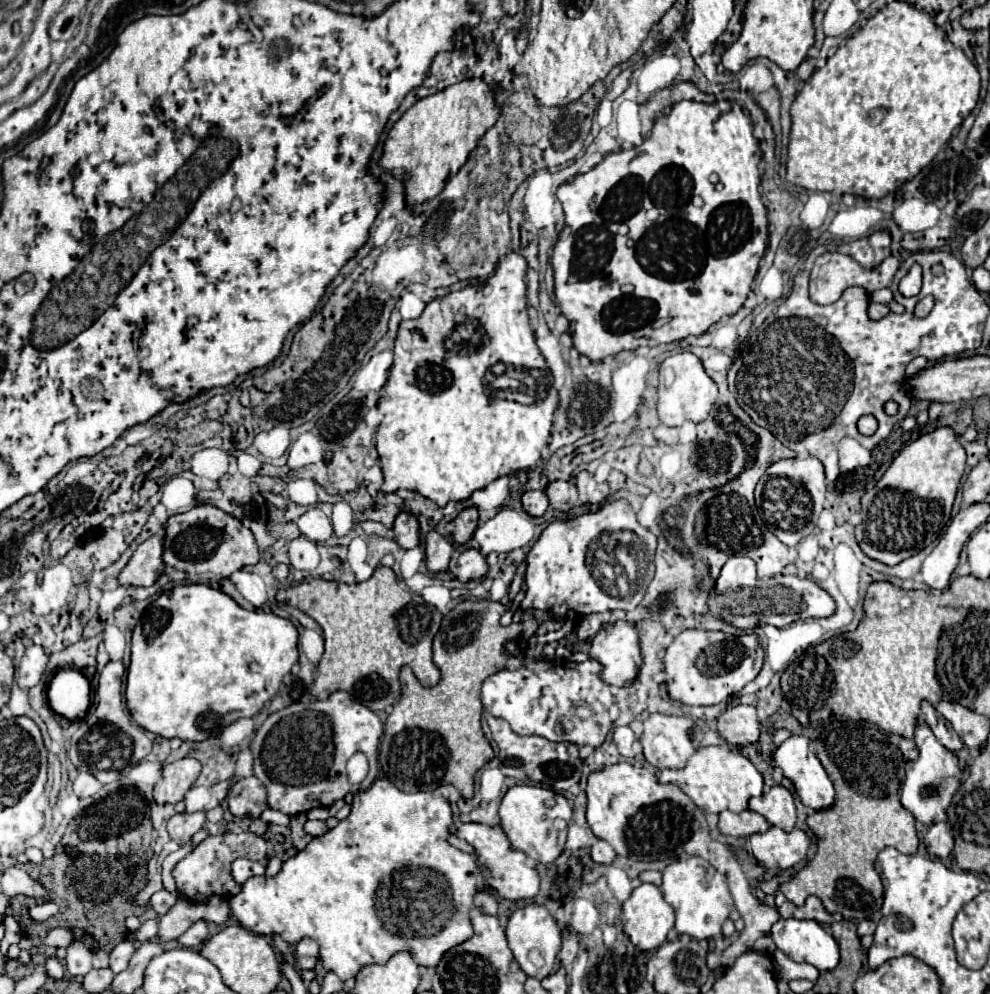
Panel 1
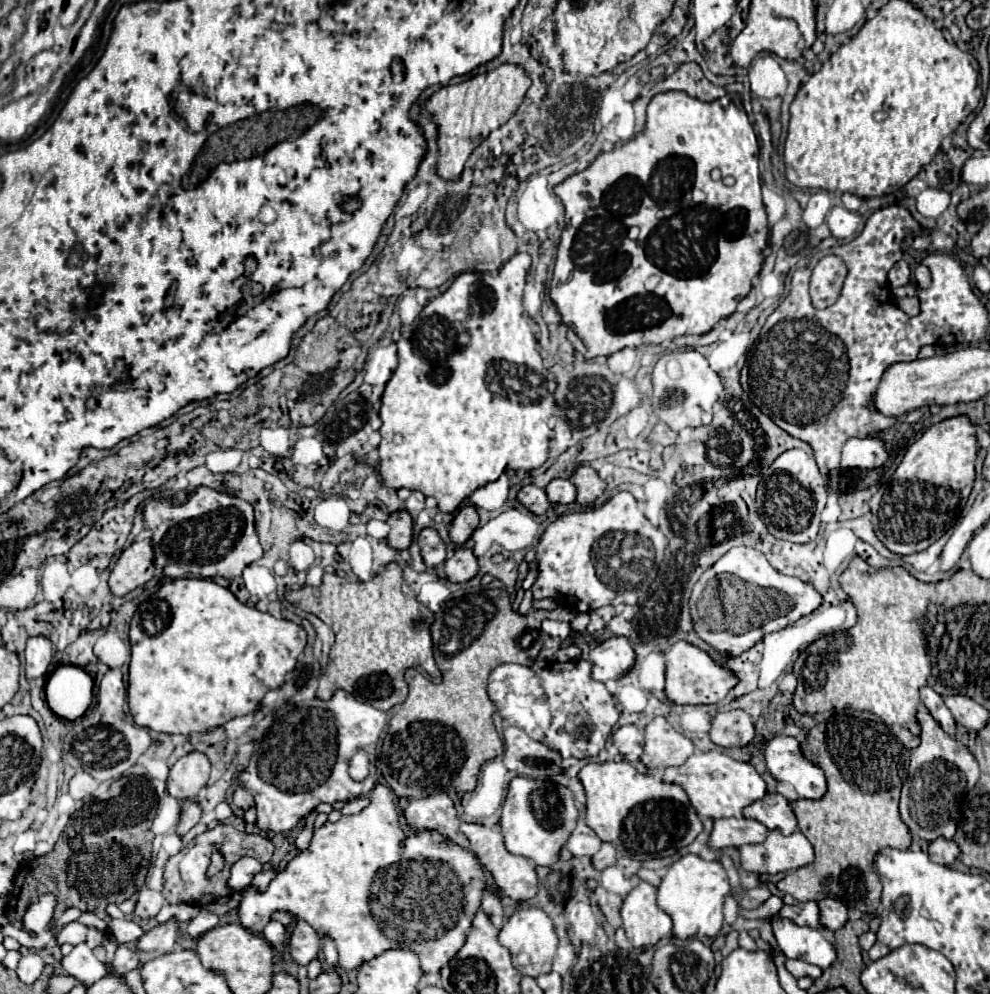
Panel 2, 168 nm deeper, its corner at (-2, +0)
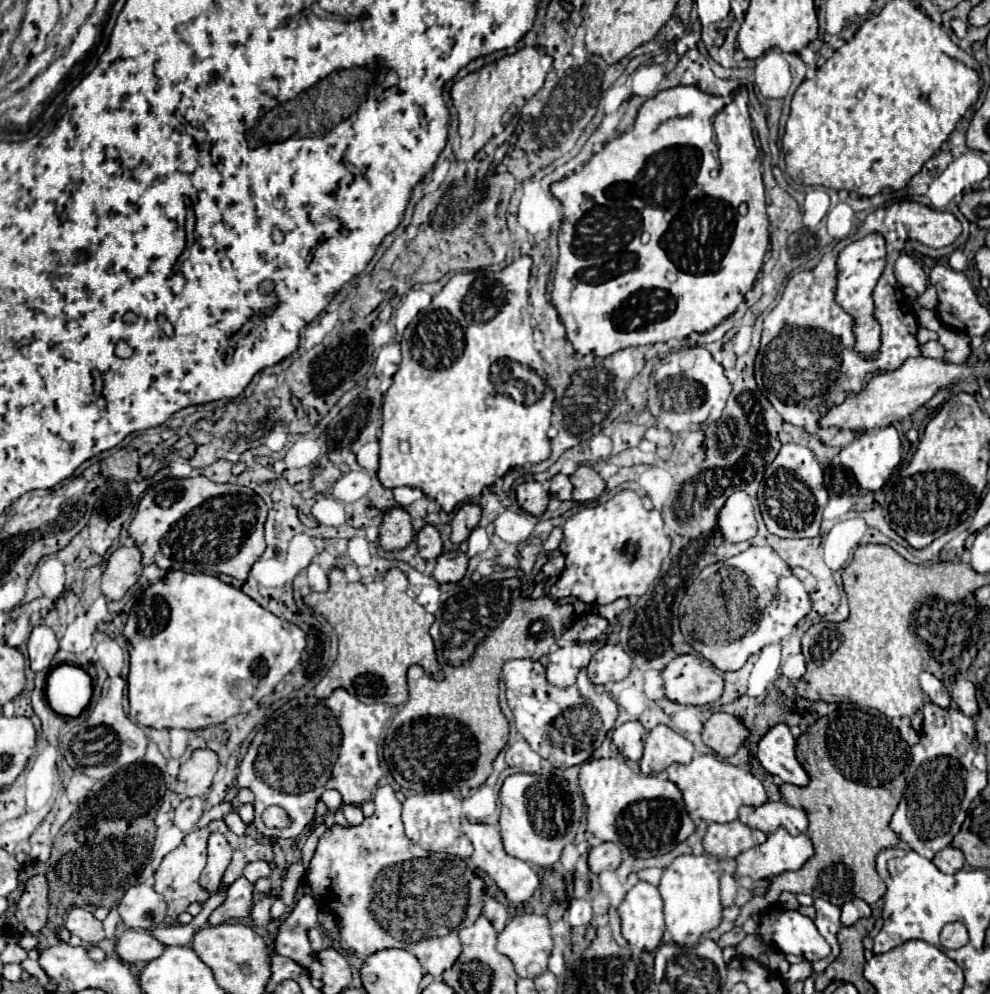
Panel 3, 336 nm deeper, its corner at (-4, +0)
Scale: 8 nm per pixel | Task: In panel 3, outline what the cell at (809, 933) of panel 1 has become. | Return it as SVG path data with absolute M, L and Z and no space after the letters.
M768 909L760 913L760 939L806 961L818 961L830 955L830 945L816 931L812 919L798 911Z

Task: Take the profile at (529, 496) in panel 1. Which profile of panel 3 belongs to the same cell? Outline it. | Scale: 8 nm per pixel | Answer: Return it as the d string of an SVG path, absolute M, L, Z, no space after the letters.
M524 481L518 485L516 489L516 497L520 507L530 513L530 515L542 515L548 507L550 501L550 493L546 491L546 487L538 481Z

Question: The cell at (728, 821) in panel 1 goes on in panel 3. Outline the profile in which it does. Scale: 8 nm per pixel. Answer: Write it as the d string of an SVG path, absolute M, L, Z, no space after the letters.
M738 819L732 823L710 823L704 835L704 851L708 851L718 859L724 859L736 857L750 847L762 845L764 841L766 833L748 827Z

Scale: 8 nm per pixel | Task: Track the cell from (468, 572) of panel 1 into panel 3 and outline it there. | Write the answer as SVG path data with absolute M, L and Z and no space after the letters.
M446 551L436 559L434 579L438 583L458 583L468 571L468 557L464 551Z

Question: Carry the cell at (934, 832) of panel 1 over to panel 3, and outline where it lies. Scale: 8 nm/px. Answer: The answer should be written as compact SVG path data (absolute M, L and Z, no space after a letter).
M948 845L948 847L944 847L942 851L938 851L932 861L934 861L934 865L936 865L942 873L956 873L956 871L960 871L962 865L964 865L964 855L962 855L960 849Z

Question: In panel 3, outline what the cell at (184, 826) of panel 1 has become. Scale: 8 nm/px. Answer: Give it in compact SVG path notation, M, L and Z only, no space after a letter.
M190 797L190 799L184 799L178 807L176 807L176 817L174 817L174 825L184 833L188 835L198 819L202 817L204 813L204 799L202 797Z

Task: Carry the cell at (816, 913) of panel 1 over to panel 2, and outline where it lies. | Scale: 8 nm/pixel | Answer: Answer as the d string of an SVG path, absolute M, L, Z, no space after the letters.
M822 899L818 905L820 905L820 911L822 911L822 925L826 929L836 931L848 921L848 907L842 901Z

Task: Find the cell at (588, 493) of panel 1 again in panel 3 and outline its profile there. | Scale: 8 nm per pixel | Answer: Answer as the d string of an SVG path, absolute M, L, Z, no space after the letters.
M580 465L576 469L576 473L570 477L572 485L574 485L574 501L578 503L588 503L588 501L596 501L602 491L606 489L606 481L590 467L590 465Z

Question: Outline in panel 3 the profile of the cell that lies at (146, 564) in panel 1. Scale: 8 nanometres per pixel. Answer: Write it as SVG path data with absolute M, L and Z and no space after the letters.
M118 547L106 565L102 575L102 593L108 601L120 601L124 593L140 579L142 575L142 551L134 547Z

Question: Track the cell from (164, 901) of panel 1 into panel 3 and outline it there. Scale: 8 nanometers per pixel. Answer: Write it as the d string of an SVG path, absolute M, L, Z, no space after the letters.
M134 885L126 891L118 913L126 927L132 929L150 929L160 925L166 919L164 897L148 885Z

